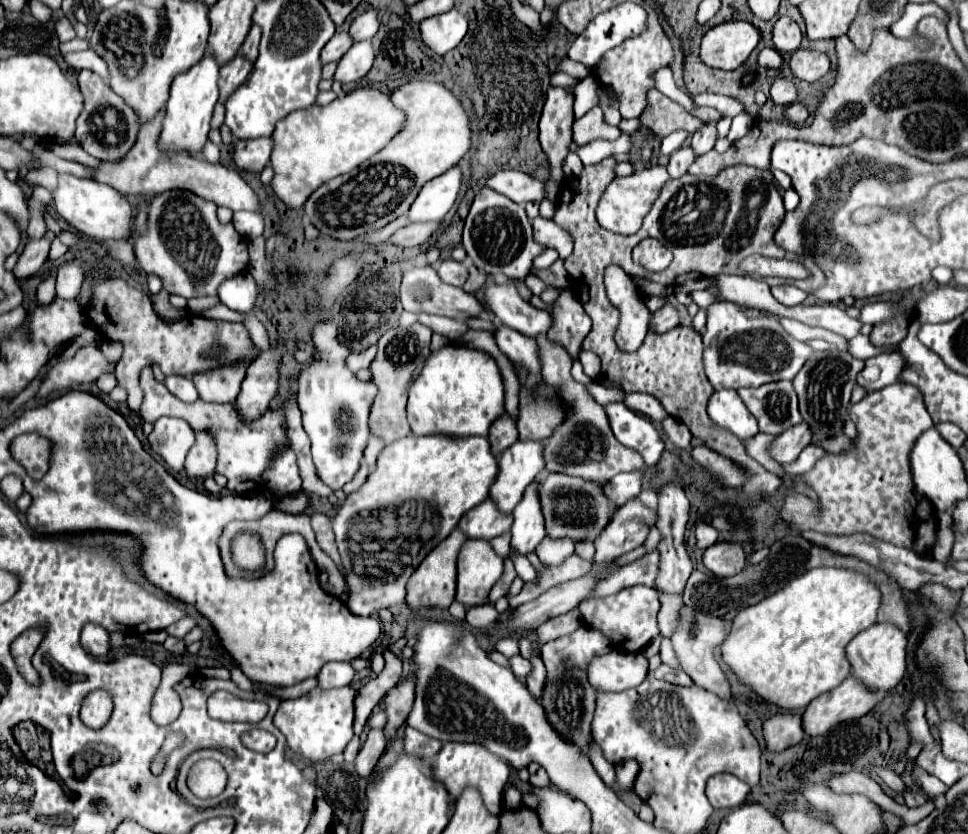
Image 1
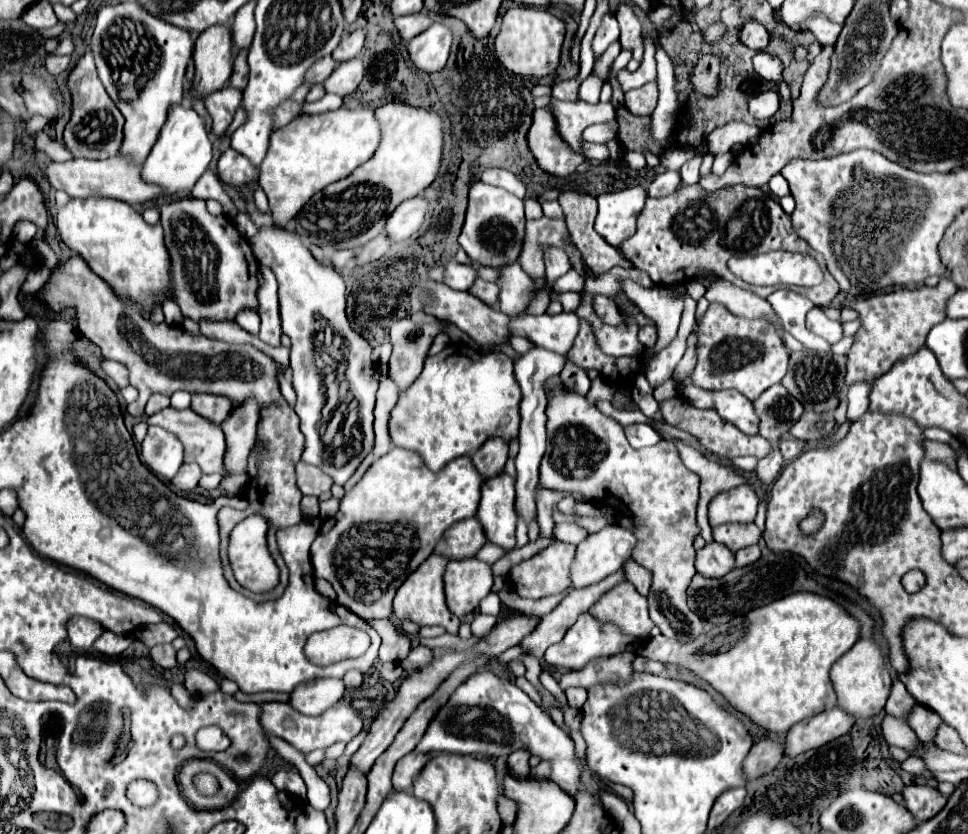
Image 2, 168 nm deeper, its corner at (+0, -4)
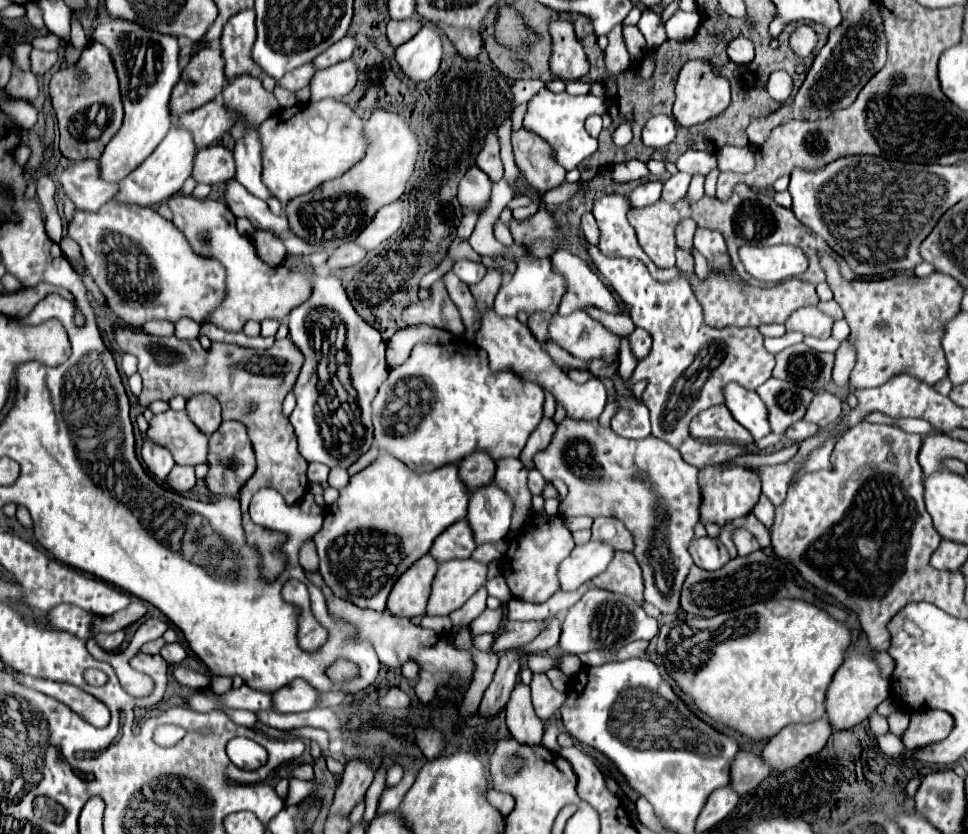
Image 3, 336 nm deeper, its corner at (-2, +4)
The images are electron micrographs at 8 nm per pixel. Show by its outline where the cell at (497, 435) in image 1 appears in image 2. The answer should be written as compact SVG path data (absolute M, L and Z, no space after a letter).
M490 438L480 450L472 454L472 464L484 480L488 480L488 476L498 476L504 470L506 460L508 460L508 444L500 438Z

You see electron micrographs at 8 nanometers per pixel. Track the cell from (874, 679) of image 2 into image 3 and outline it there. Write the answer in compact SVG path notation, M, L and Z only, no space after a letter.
M850 652L844 658L842 666L836 670L832 684L828 688L828 694L826 694L828 714L826 714L826 718L830 720L834 730L852 728L852 726L860 724L862 720L866 720L878 708L878 704L882 704L888 696L890 696L890 684L882 678L878 662L868 654Z

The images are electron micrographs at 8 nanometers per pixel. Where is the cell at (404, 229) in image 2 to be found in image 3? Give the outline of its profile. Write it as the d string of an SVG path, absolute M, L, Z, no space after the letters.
M396 202L396 204L388 204L386 208L380 208L378 214L374 216L372 224L368 224L356 238L356 242L366 248L372 250L378 244L386 242L392 234L396 234L400 230L404 222L404 204Z

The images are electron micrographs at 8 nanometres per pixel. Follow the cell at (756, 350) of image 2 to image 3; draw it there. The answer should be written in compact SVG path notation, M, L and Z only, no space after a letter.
M588 246L588 254L598 272L630 308L632 322L648 330L654 338L652 352L636 366L632 374L632 384L638 380L648 380L642 400L652 414L652 434L674 444L682 458L696 468L722 464L742 452L748 452L736 444L709 444L694 439L688 431L688 424L698 412L724 402L722 388L728 382L738 382L746 390L756 390L772 378L776 360L774 354L764 348L764 336L760 330L750 326L714 328L706 324L702 304L694 296L690 282L682 276L676 276L670 282L656 282L648 268L636 258L610 258L594 246Z

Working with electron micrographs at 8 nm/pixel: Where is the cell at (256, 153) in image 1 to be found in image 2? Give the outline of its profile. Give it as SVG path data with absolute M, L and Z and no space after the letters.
M230 148L220 156L220 160L216 164L216 176L220 178L222 184L244 186L256 178L256 170L242 154L238 154Z

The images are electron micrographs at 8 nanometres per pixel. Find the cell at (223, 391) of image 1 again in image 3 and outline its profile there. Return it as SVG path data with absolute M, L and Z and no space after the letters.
M196 394L186 402L186 410L190 414L190 420L206 434L212 434L218 430L222 422L222 408L218 400L210 394Z

